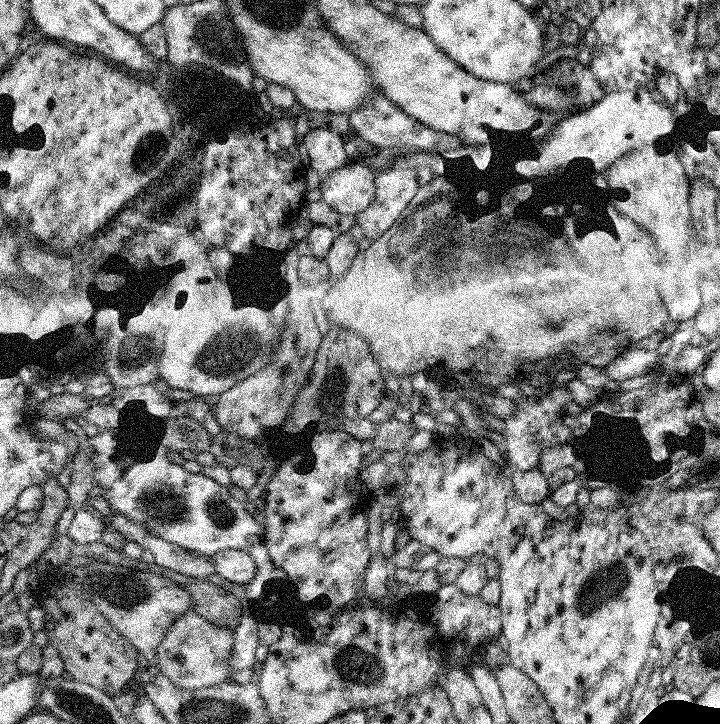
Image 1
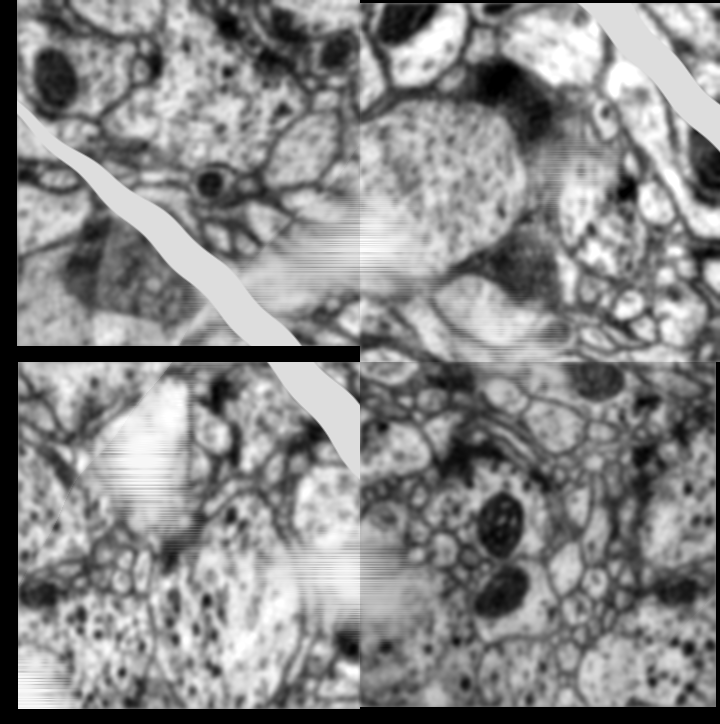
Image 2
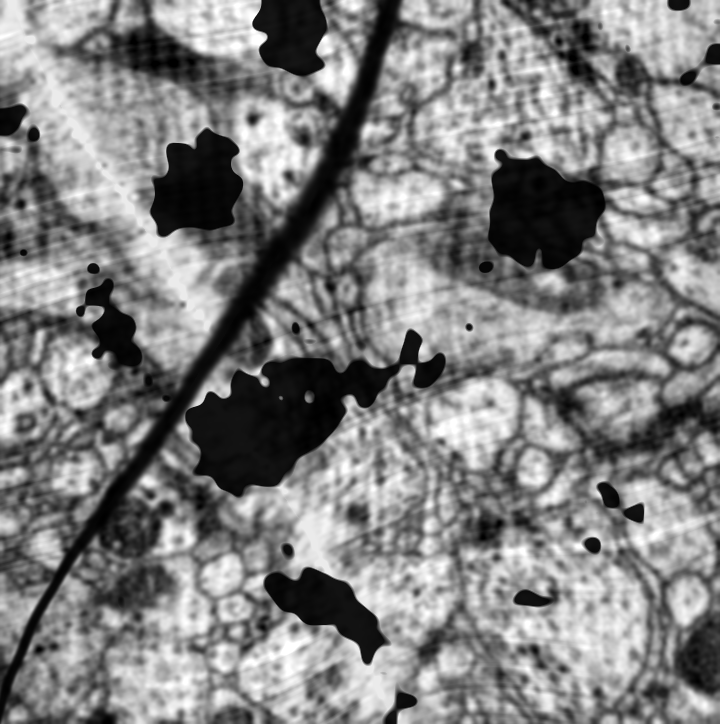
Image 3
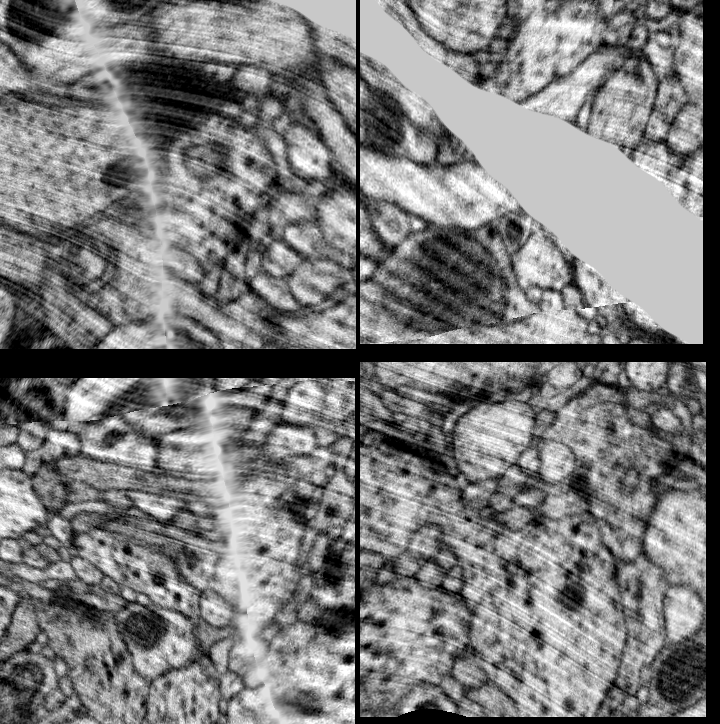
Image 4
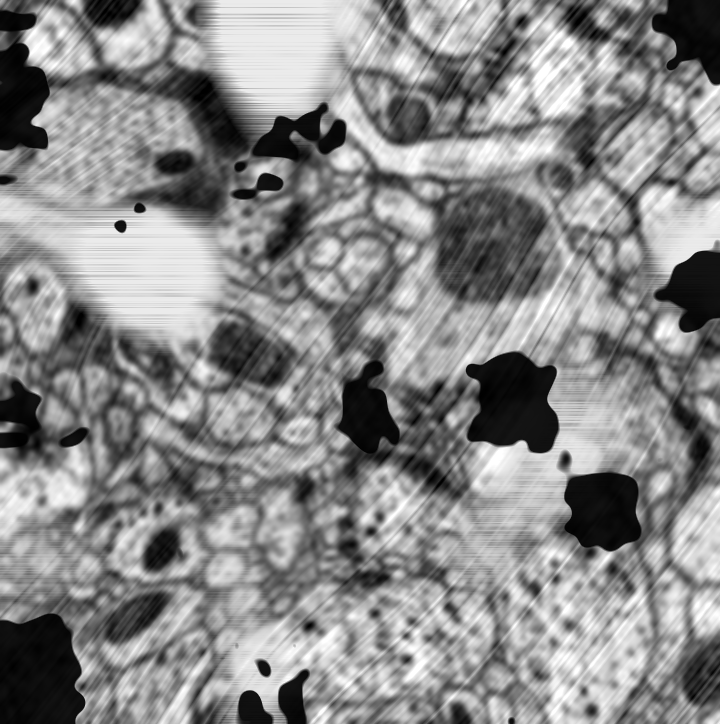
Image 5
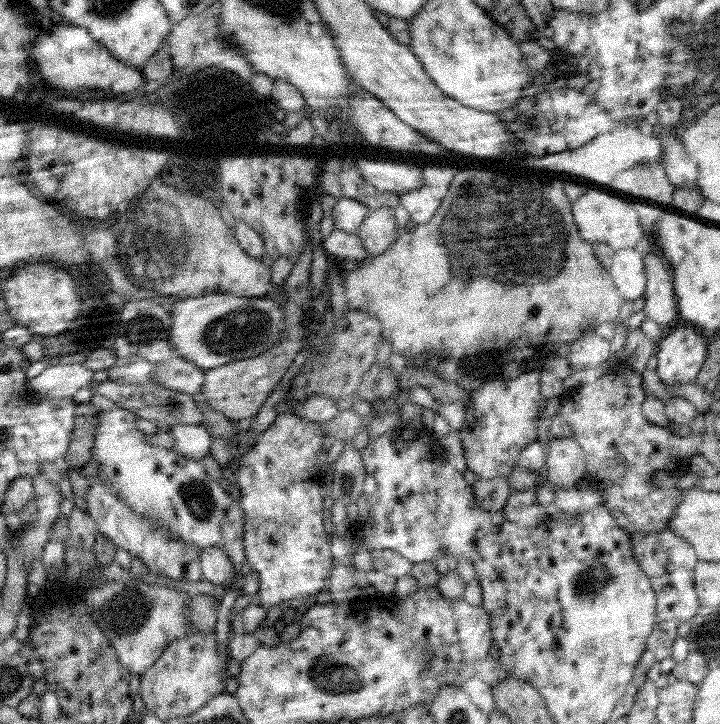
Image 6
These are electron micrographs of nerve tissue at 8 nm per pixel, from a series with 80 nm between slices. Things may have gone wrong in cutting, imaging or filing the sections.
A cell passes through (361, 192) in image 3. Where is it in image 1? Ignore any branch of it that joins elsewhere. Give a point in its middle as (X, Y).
(349, 190)

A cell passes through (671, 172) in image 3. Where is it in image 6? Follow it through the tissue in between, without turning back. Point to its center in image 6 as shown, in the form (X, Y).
(687, 200)

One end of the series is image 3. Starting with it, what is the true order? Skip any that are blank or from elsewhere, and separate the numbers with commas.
3, 2, 5, 4, 6, 1

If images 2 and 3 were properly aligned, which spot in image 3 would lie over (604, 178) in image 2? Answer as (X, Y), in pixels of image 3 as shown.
(306, 134)

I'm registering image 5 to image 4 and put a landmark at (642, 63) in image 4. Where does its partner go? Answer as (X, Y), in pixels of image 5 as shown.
(660, 117)

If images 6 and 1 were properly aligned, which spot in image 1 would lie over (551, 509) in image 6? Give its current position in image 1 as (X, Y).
(580, 506)

